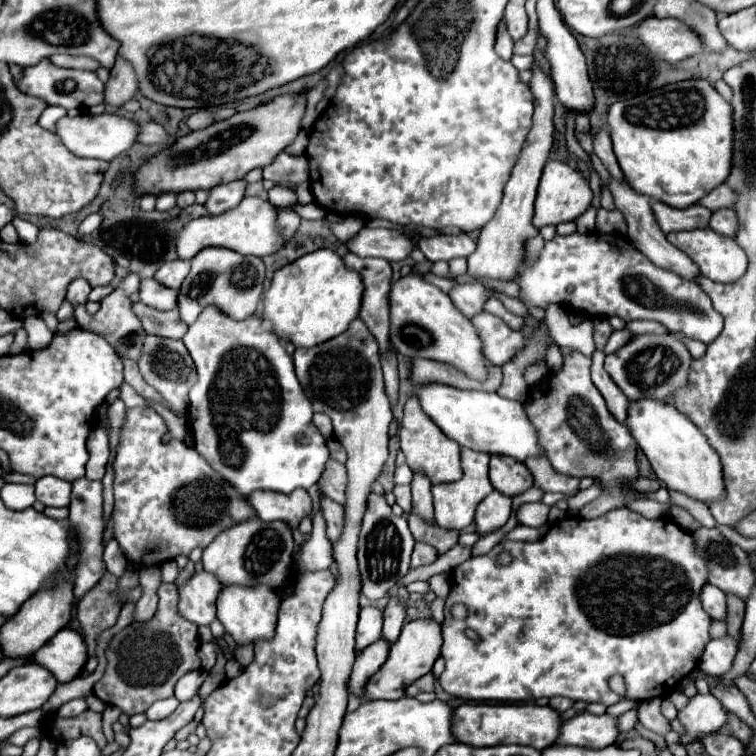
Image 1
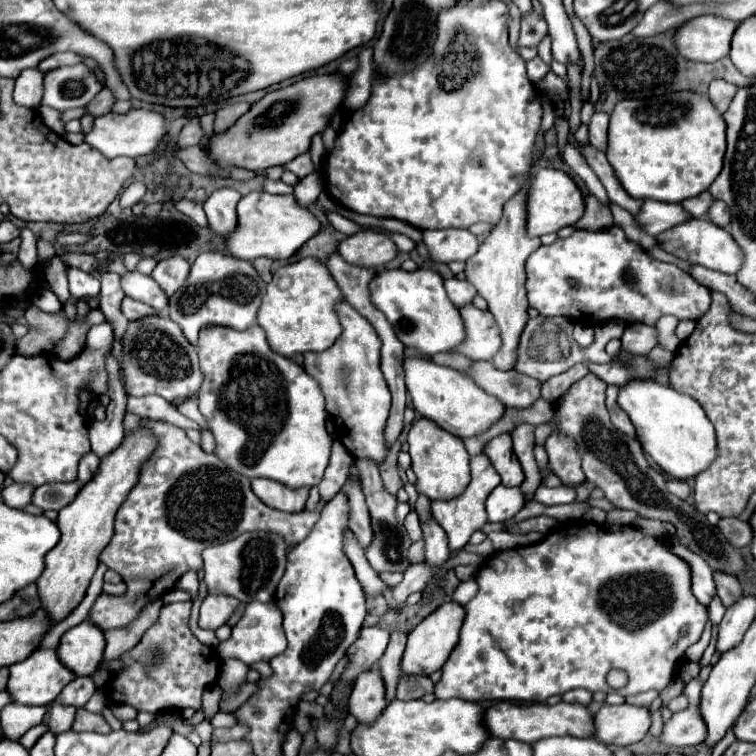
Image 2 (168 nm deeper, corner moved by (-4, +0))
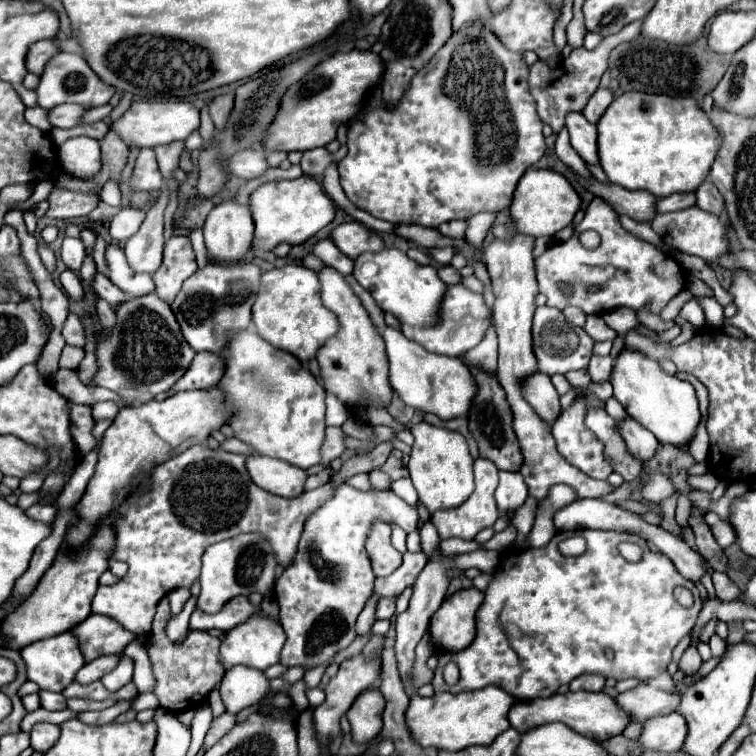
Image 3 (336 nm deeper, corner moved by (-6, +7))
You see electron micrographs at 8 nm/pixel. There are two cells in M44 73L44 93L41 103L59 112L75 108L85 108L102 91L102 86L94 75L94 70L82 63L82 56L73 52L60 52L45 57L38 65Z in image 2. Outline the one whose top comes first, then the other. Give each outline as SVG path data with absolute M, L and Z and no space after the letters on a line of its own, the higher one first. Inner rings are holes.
M60 52L49 57L45 57L43 61L40 61L38 65L39 71L42 73L47 73L52 71L52 69L58 69L58 67L76 65L77 63L82 62L82 56L79 56L78 53L73 52Z
M79 62L44 73L41 103L59 112L85 108L103 88L93 71Z

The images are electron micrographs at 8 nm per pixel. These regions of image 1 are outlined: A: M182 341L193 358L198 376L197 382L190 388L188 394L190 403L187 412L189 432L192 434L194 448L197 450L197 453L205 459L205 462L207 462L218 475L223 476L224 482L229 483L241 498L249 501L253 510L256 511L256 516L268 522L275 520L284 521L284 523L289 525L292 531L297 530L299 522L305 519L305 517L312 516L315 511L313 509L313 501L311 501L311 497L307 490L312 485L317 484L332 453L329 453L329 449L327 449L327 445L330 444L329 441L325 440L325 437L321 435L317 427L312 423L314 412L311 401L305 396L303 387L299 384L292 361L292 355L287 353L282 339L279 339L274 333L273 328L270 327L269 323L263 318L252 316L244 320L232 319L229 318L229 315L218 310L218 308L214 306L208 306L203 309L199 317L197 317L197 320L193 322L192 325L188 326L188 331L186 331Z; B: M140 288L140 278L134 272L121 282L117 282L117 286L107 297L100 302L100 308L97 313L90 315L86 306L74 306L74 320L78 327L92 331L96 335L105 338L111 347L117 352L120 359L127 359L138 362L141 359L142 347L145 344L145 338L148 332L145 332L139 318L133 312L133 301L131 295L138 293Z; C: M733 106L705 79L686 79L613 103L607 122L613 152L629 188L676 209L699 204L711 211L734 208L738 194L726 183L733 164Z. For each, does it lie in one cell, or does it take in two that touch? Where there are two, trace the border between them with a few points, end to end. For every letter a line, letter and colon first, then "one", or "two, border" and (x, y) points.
A: two, border (306, 490), (302, 487), (297, 487), (287, 493), (275, 490), (255, 490), (248, 499)
B: one
C: two, border (725, 183), (722, 182), (715, 186), (698, 203)

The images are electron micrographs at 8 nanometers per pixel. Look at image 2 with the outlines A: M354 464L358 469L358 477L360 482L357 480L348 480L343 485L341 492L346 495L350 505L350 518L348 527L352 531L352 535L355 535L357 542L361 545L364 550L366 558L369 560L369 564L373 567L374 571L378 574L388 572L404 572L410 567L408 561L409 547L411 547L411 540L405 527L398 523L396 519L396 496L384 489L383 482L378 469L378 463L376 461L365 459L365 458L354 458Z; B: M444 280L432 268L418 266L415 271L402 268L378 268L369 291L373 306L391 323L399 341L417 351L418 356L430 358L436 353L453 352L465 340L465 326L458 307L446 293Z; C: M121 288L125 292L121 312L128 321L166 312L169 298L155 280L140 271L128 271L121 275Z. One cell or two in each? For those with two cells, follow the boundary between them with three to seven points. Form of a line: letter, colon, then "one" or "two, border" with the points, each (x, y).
A: two, border (360, 482), (359, 486), (366, 502), (373, 532), (372, 541), (365, 550)
B: one
C: two, border (126, 296), (152, 306), (158, 313)

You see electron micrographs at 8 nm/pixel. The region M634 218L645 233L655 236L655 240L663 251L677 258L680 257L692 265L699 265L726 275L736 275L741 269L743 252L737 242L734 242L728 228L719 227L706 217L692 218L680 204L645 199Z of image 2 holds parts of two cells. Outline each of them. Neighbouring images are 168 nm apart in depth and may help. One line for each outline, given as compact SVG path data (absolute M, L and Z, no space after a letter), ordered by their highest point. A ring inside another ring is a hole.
M645 199L641 209L634 216L639 227L651 236L668 231L679 223L688 222L692 218L680 204L662 203L655 199Z
M706 217L691 218L688 222L679 223L668 231L663 231L655 236L655 240L663 251L673 254L677 258L680 257L692 265L699 265L726 275L736 275L741 269L743 252L737 242L734 242L728 228L719 227Z

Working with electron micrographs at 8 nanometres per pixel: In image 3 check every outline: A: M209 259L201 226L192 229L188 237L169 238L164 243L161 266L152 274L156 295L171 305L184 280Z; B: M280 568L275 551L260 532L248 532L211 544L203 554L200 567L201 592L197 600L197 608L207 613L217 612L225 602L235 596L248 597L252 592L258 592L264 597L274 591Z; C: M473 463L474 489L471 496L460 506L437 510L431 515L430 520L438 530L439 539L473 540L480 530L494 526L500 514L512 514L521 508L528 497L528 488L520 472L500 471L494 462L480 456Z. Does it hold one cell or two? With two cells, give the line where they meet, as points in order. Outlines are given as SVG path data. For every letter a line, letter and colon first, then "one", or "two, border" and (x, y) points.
A: two, border (188, 236), (193, 251), (198, 266)
B: one
C: two, border (499, 470), (493, 497), (496, 508), (501, 513)

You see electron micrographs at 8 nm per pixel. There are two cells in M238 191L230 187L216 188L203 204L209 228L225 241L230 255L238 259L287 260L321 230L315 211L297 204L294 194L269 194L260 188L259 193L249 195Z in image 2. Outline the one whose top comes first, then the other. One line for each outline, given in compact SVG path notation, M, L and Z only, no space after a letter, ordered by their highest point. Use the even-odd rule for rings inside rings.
M216 188L214 193L204 201L204 210L208 226L215 236L226 241L229 234L237 227L237 205L243 193L237 188Z
M260 188L258 192L243 193L236 208L238 224L226 239L226 248L230 255L252 262L259 257L287 260L320 232L321 222L313 209L297 204L294 194L269 194Z

